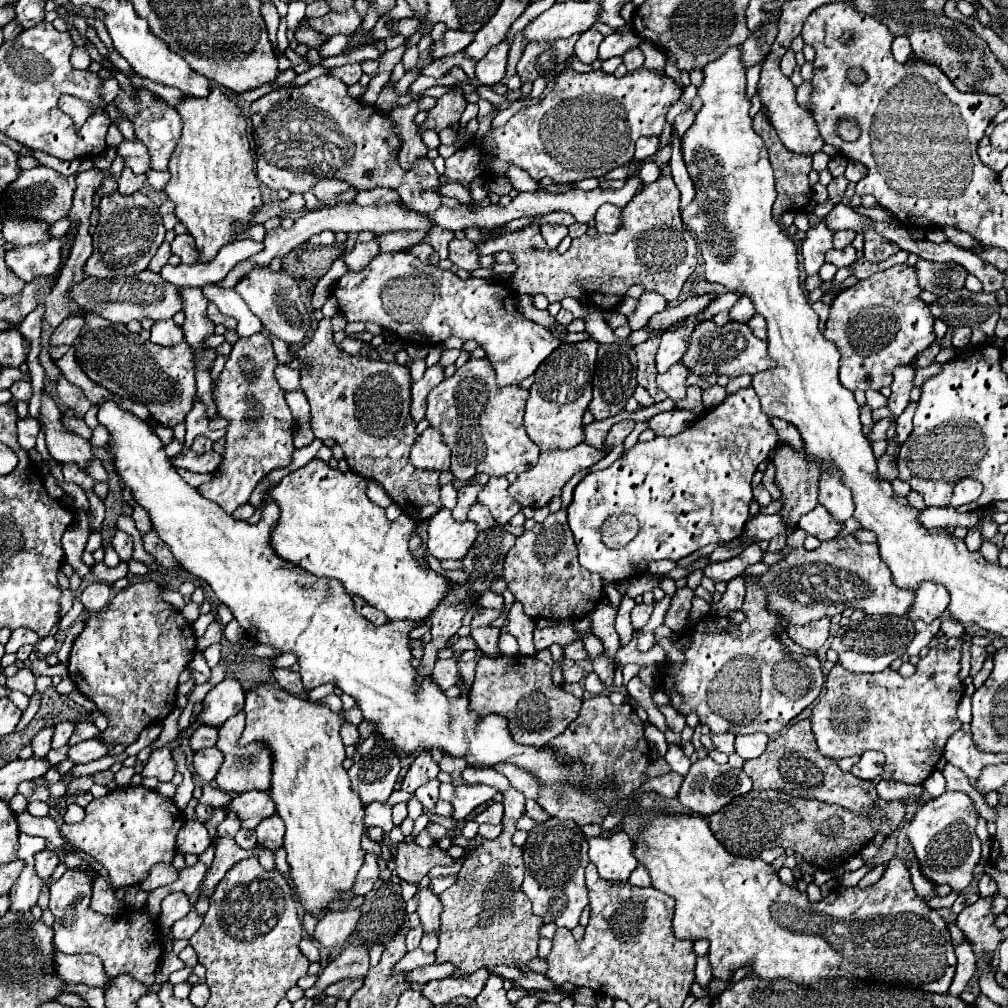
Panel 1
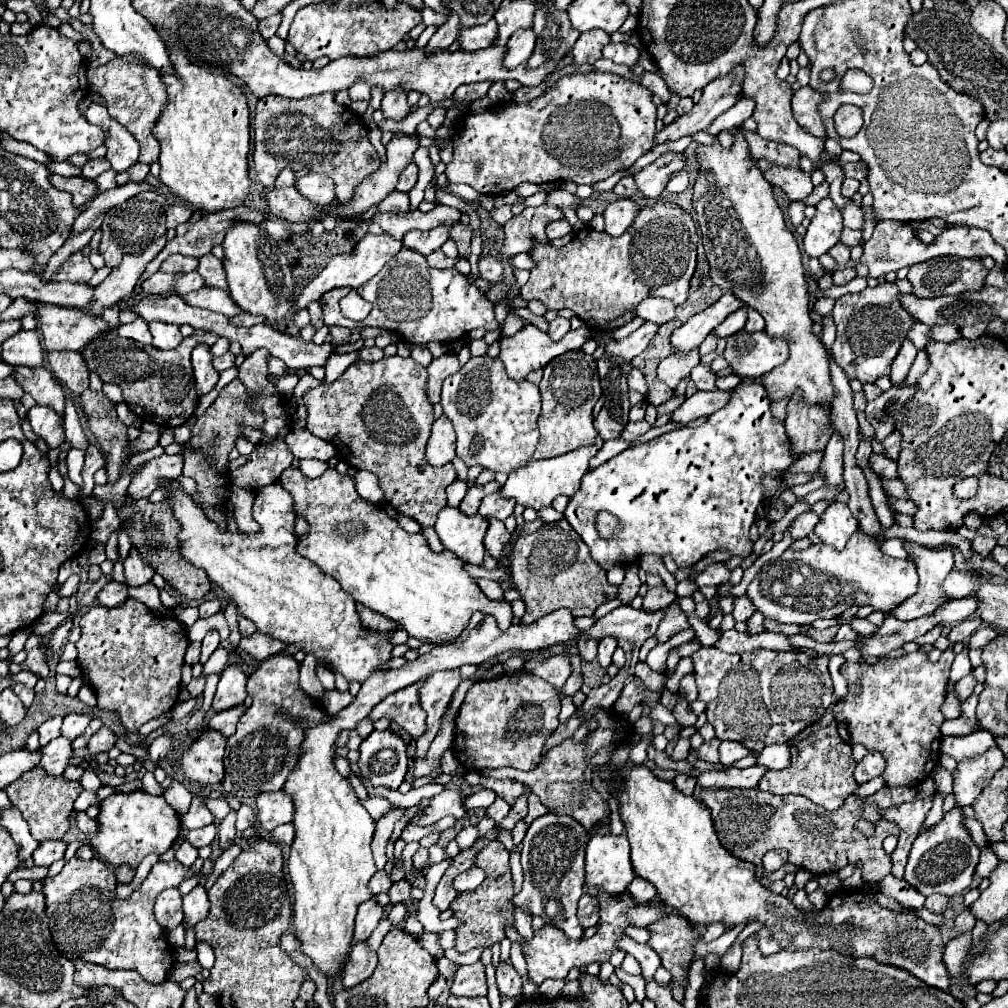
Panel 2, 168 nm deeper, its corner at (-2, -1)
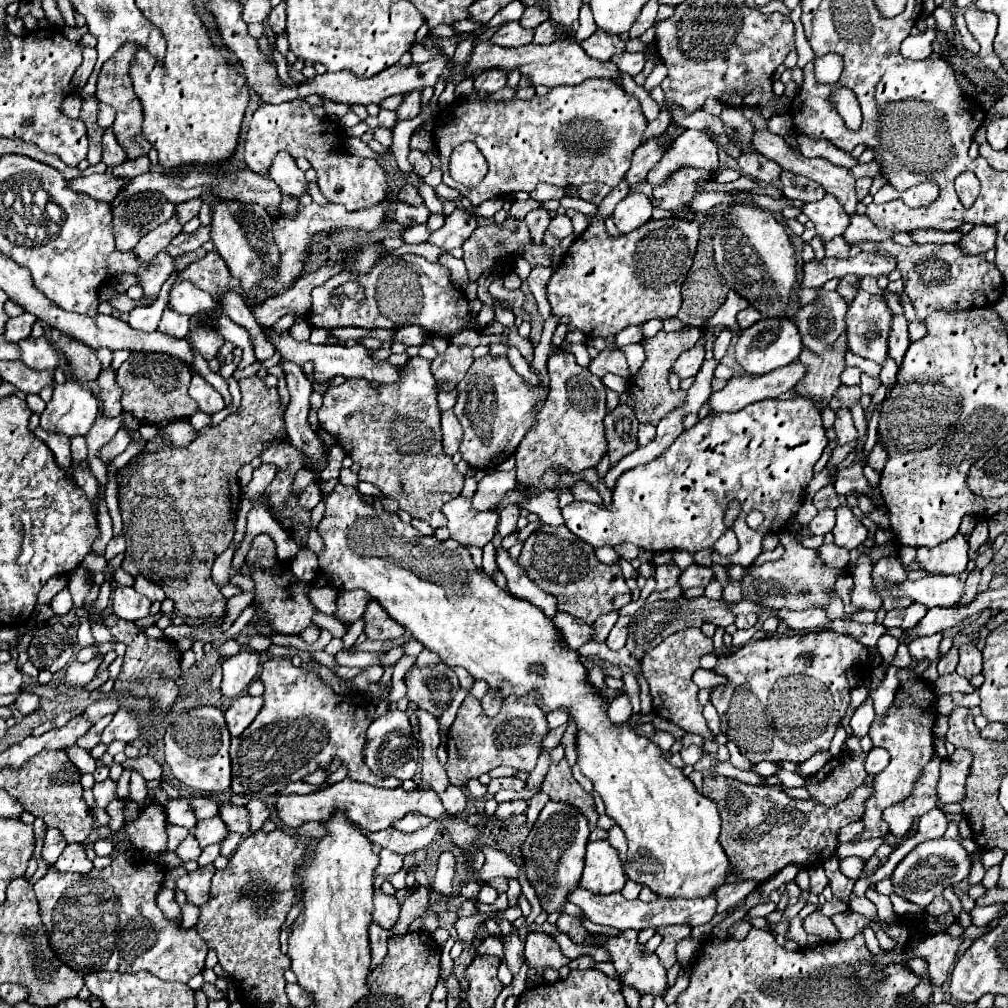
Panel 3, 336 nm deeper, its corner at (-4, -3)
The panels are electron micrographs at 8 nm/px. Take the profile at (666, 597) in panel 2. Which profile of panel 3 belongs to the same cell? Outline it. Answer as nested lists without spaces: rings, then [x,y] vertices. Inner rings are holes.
[[[674,562],[658,566],[658,568],[656,568],[656,584],[658,584],[658,586],[656,586],[656,588],[658,588],[658,590],[666,590],[666,588],[676,586],[680,574],[682,574],[682,570],[680,570]]]

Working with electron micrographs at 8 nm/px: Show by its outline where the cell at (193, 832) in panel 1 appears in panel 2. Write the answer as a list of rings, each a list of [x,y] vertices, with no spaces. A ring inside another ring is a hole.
[[[208,824],[204,828],[198,828],[198,830],[190,830],[186,840],[194,846],[194,848],[204,848],[208,844],[212,844],[216,838],[216,826],[214,824]]]

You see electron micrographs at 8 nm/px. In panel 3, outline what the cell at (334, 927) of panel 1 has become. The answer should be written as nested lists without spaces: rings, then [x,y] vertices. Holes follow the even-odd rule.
[[[376,890],[372,920],[378,922],[382,928],[390,930],[398,922],[398,916],[400,916],[400,904],[398,904],[398,900],[394,896],[384,894],[382,890]]]

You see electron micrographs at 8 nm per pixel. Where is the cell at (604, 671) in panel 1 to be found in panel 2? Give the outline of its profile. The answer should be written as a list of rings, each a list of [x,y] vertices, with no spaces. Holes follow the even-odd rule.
[[[604,638],[598,644],[598,664],[602,668],[608,668],[612,664],[612,654],[614,654],[614,648],[616,646],[618,646],[618,642],[614,638]]]

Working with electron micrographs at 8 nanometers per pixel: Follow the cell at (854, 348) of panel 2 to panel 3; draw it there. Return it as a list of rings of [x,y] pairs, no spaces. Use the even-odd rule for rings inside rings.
[[[858,292],[856,300],[846,312],[848,326],[848,348],[880,366],[888,354],[888,326],[892,312],[882,296]]]

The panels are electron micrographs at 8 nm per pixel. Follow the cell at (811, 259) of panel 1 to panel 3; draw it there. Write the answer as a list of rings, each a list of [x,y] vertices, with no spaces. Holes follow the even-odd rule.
[[[826,194],[818,202],[804,204],[802,212],[814,222],[816,234],[824,242],[832,240],[834,236],[842,236],[844,230],[848,228],[848,222],[850,222],[850,216],[844,214],[844,208],[840,206],[836,196],[832,196],[832,194]]]

